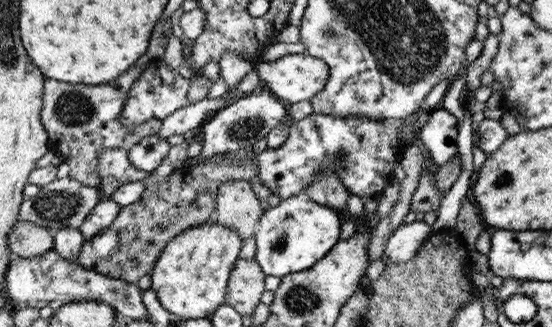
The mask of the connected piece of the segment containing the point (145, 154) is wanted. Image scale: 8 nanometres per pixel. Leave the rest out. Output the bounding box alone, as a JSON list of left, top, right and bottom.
[128,135,172,173]

